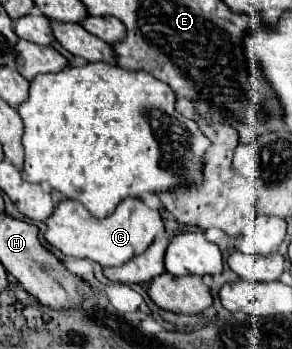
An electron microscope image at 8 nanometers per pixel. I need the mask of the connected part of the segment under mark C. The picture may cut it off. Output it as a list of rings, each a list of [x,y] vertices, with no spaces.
[[[72,199],[60,201],[54,213],[46,219],[46,241],[60,249],[64,255],[82,257],[100,263],[102,267],[114,267],[128,263],[128,259],[142,255],[150,247],[156,235],[164,233],[164,219],[158,211],[148,209],[140,199],[124,199],[116,211],[104,219],[92,217],[80,203]]]

